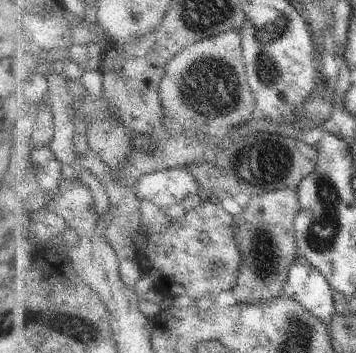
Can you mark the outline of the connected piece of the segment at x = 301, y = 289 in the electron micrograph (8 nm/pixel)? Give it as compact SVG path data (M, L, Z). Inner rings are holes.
M297 257L289 271L291 293L313 311L321 321L331 324L337 307L335 307L335 290L331 282L311 259Z

